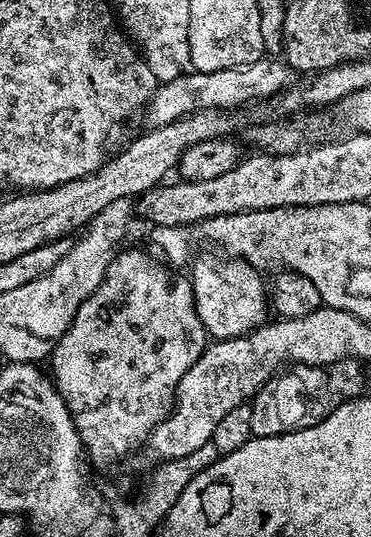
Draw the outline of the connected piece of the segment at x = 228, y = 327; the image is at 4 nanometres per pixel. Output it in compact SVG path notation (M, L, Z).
M218 254L196 258L189 282L195 293L195 308L208 336L212 340L234 339L236 335L247 335L268 322L269 287L259 276L262 275L260 268L251 266L245 259Z

